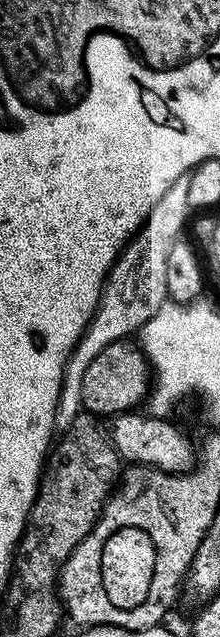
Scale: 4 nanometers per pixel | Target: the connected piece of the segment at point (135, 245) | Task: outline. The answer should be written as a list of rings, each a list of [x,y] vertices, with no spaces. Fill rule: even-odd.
[[[182,174],[179,179],[164,192],[164,196],[156,202],[152,212],[146,217],[142,228],[131,238],[125,249],[119,254],[106,275],[106,282],[102,286],[101,299],[92,320],[86,326],[81,339],[70,353],[66,362],[65,374],[62,377],[61,392],[57,402],[57,416],[55,427],[65,431],[72,424],[72,420],[82,412],[82,380],[92,360],[104,348],[116,341],[127,339],[139,333],[163,304],[168,300],[167,292],[167,262],[171,246],[179,239],[179,234],[188,213],[189,174]]]

